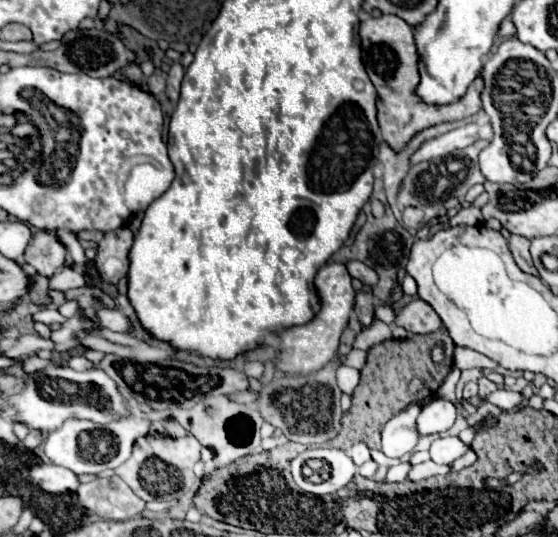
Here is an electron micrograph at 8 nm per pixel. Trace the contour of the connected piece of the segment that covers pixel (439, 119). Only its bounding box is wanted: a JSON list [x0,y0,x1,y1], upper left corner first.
[360,16,484,152]

